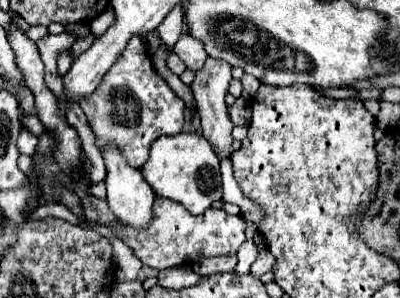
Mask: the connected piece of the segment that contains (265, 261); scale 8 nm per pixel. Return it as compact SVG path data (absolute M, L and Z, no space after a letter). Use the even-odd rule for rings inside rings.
M261 249L261 251L257 253L255 263L251 265L251 273L257 275L257 277L261 277L263 273L271 271L271 267L273 267L273 255L269 255L267 249Z

